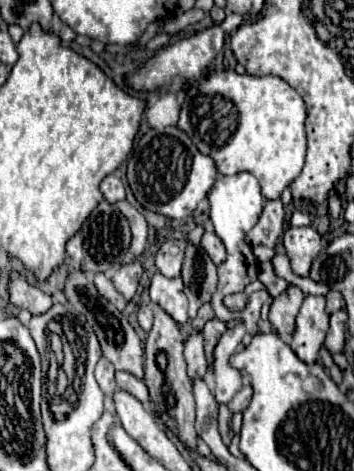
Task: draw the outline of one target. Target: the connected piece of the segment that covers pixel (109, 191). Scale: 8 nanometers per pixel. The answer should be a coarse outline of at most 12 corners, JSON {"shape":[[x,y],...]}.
{"shape":[[114,174],[102,180],[100,192],[110,204],[124,198],[124,186]]}

